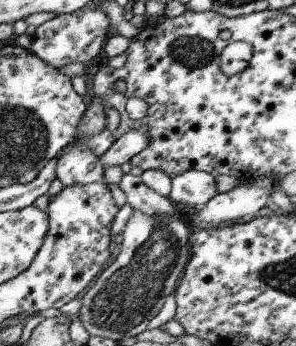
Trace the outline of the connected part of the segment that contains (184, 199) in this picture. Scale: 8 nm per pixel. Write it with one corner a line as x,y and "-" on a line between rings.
187,170
183,173
176,175
172,178
170,183
170,192
168,193
168,198
175,207
182,207
187,205
187,207
192,207
198,209
204,203
207,203
211,197
215,195
215,185
213,182
213,176
209,173
199,170

